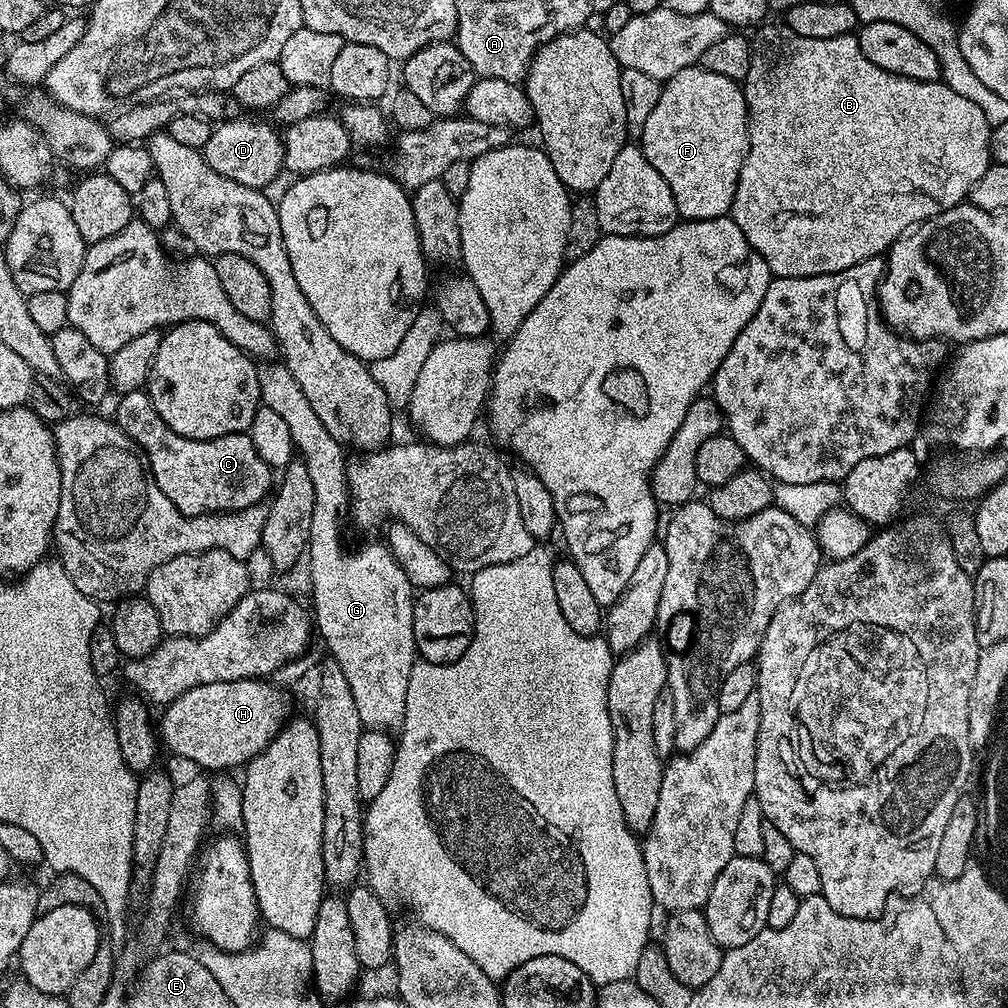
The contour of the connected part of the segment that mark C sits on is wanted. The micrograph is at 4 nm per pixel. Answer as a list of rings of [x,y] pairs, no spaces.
[[[147,391],[126,392],[119,399],[114,423],[139,446],[154,482],[158,482],[158,490],[182,514],[207,516],[210,512],[237,512],[261,503],[263,496],[269,495],[274,484],[273,469],[258,458],[258,450],[254,450],[254,442],[247,434],[235,432],[213,440],[186,438],[162,422],[162,414],[154,410]]]

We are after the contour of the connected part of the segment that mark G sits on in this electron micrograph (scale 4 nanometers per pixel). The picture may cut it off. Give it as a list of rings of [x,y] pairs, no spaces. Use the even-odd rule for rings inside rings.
[[[264,362],[257,367],[260,402],[263,407],[274,410],[286,421],[286,430],[290,430],[292,447],[310,470],[310,478],[314,482],[314,518],[310,518],[310,534],[306,549],[306,564],[312,571],[312,604],[314,626],[324,638],[328,647],[327,655],[336,660],[340,669],[350,682],[350,690],[354,693],[354,706],[358,706],[358,718],[365,729],[374,732],[391,733],[404,726],[404,718],[408,714],[408,687],[410,686],[410,670],[418,663],[418,653],[414,642],[414,589],[402,566],[392,556],[387,543],[364,544],[353,552],[347,552],[340,541],[340,527],[350,512],[348,495],[348,460],[345,445],[332,437],[330,430],[322,426],[318,414],[310,406],[306,394],[302,394],[302,386],[294,382],[294,374],[283,362]]]

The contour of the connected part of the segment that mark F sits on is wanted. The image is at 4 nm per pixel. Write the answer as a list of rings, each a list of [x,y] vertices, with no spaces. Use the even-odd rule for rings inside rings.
[[[693,66],[678,70],[678,74],[663,81],[658,103],[638,138],[638,146],[646,154],[646,162],[666,178],[670,194],[674,194],[677,217],[684,220],[713,220],[729,215],[734,202],[734,190],[738,190],[738,174],[748,153],[748,107],[743,87],[722,74]]]

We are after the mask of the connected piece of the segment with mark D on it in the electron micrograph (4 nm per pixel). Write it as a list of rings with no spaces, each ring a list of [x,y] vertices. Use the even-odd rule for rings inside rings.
[[[244,119],[217,123],[210,134],[210,142],[206,142],[202,150],[202,155],[210,170],[218,170],[222,178],[234,178],[234,182],[242,182],[242,186],[264,190],[267,189],[267,184],[275,182],[279,172],[285,171],[284,142],[281,133],[275,132],[270,125],[263,124],[260,121],[263,119]]]

